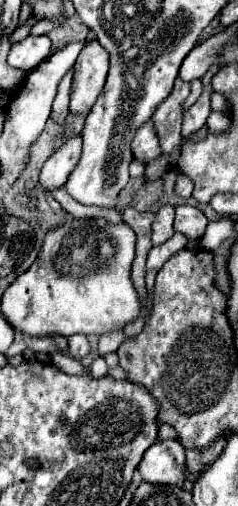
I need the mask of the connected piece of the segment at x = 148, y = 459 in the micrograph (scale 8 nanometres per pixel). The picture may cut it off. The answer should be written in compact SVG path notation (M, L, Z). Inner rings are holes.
M157 440L139 464L139 474L145 482L181 484L183 482L185 448L177 440Z

